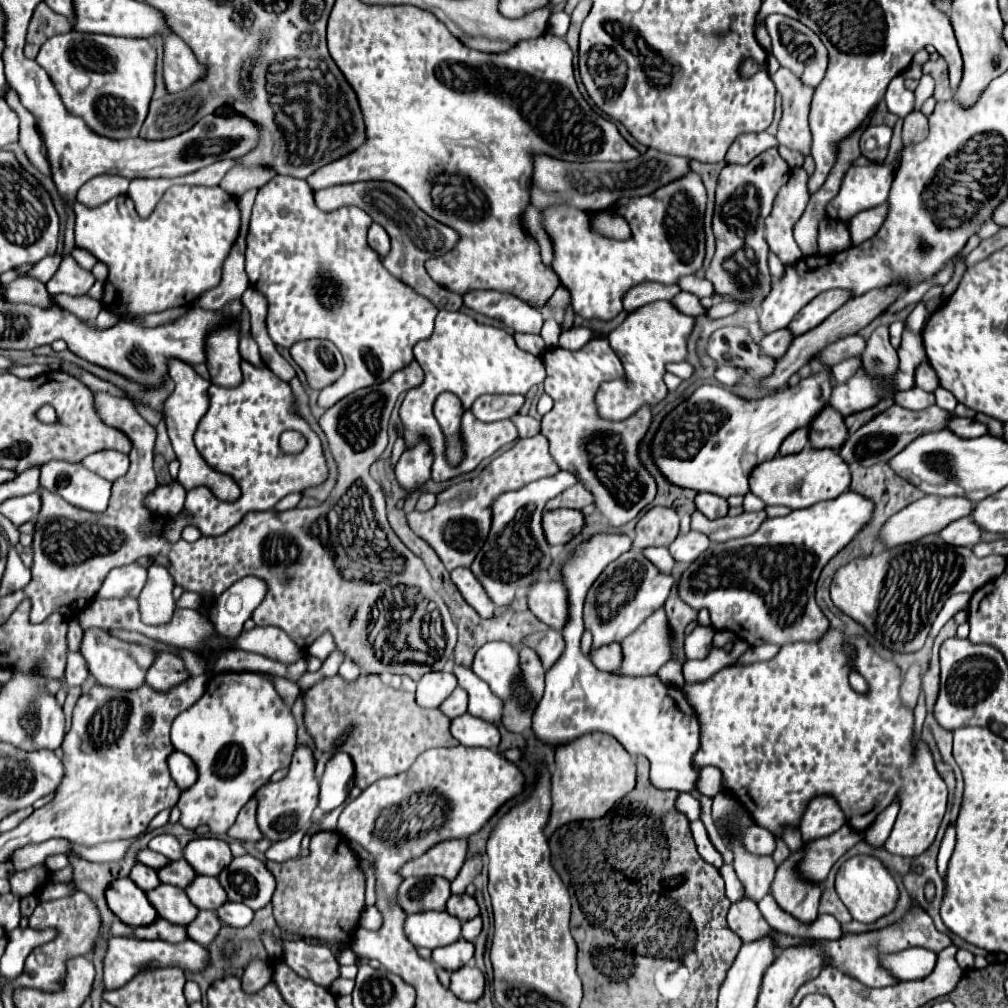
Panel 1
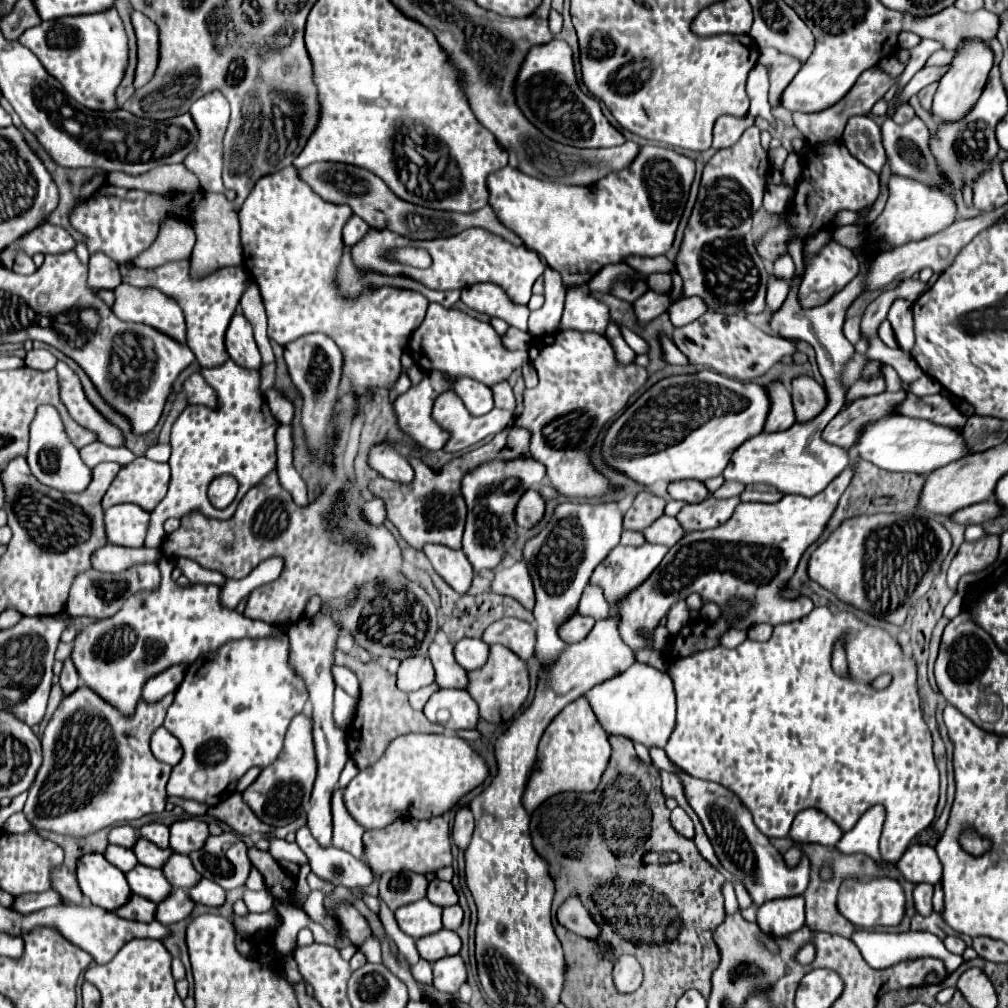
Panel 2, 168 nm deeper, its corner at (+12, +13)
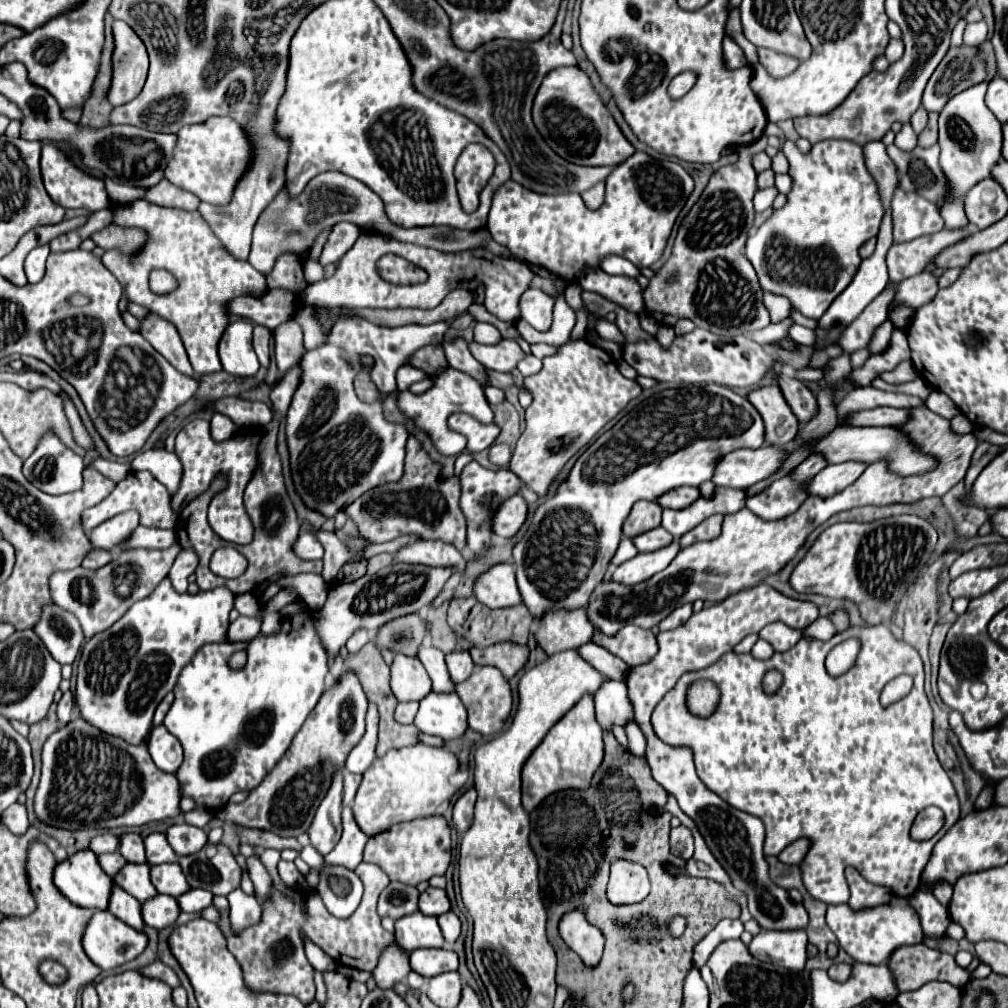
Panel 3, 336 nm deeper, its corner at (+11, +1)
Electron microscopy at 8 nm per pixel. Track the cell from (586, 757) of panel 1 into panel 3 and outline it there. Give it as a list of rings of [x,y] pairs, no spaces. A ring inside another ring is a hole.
[[[582,696],[582,700],[570,708],[558,724],[552,726],[546,740],[530,754],[522,768],[522,804],[530,812],[548,794],[566,788],[586,788],[604,758],[602,728],[594,716],[594,696]]]

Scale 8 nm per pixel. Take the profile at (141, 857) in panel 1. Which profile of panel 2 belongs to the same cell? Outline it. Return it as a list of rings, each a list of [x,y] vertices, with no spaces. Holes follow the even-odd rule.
[[[115,826],[109,834],[109,842],[111,844],[117,844],[117,846],[123,846],[123,848],[133,848],[133,842],[139,840],[139,832],[131,826]]]

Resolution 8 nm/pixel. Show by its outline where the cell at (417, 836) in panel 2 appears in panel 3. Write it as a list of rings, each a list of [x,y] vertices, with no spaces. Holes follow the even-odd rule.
[[[428,816],[392,824],[388,830],[372,836],[364,850],[366,862],[378,864],[390,876],[390,880],[398,880],[410,886],[416,886],[422,880],[430,880],[432,876],[442,876],[450,866],[450,858],[450,826],[444,816]]]

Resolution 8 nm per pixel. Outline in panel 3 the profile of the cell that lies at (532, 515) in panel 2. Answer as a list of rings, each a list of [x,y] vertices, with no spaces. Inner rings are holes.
[[[520,494],[510,500],[504,500],[504,504],[500,504],[498,512],[494,514],[494,534],[500,538],[512,538],[524,524],[526,514],[528,508]]]

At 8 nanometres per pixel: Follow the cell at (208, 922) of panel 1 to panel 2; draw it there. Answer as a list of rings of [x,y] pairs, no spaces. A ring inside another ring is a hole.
[[[175,888],[159,906],[157,906],[157,920],[165,926],[181,922],[185,918],[189,918],[189,914],[193,912],[195,902],[189,900],[189,894],[181,888]]]

